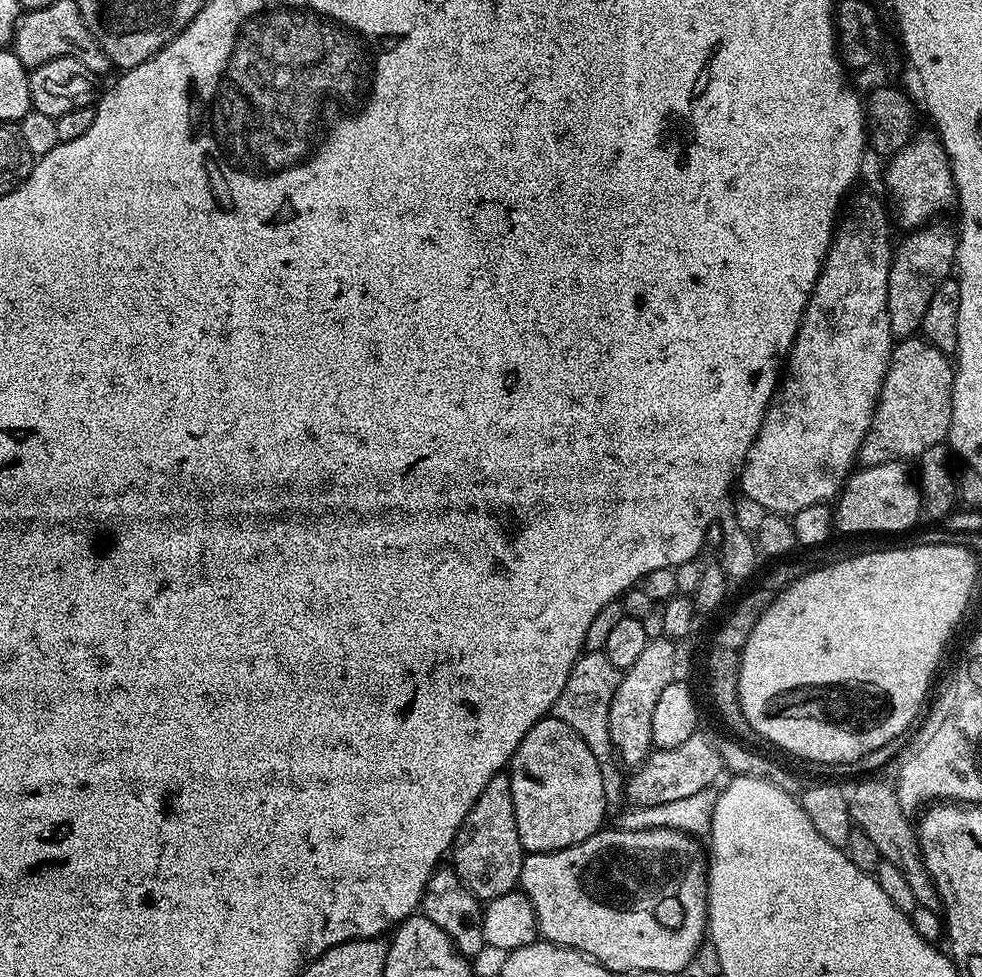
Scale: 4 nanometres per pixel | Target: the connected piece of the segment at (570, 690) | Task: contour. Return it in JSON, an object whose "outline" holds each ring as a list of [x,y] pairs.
{"outline":[[[585,651],[571,668],[570,678],[552,711],[553,715],[566,722],[582,737],[601,764],[607,763],[608,756],[611,757],[614,752],[609,732],[609,712],[621,675],[621,669],[614,666],[603,651]]]}

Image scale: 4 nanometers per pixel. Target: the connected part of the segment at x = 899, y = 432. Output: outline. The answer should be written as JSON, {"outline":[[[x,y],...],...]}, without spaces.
{"outline":[[[917,334],[893,347],[892,361],[880,391],[880,401],[872,416],[872,428],[860,447],[861,465],[885,464],[891,460],[911,461],[930,446],[945,443],[952,421],[952,378],[954,364],[949,353]]]}

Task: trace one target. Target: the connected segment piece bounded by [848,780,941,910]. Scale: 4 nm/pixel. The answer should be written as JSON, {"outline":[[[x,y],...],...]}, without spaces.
{"outline":[[[864,780],[856,789],[851,789],[848,809],[852,811],[852,822],[860,828],[878,846],[878,854],[889,864],[897,864],[902,870],[902,878],[914,890],[917,905],[933,910],[941,907],[940,895],[936,883],[932,880],[930,870],[926,870],[926,862],[920,854],[918,832],[910,821],[909,813],[902,810],[896,797],[895,787],[891,783],[883,784],[880,780]]]}

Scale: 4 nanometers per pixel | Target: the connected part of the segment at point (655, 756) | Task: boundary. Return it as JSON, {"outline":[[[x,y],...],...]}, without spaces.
{"outline":[[[697,734],[686,738],[686,742],[682,742],[682,746],[677,748],[662,748],[649,752],[644,763],[633,771],[636,773],[627,777],[626,796],[633,805],[642,807],[677,801],[678,798],[687,798],[704,788],[713,787],[720,772],[724,771],[724,760],[720,756],[719,747],[715,743],[712,745],[703,734]]]}

